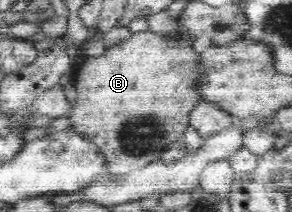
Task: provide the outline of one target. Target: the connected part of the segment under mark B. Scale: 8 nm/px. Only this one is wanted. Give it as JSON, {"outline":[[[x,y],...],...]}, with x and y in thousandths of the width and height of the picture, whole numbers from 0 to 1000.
{"outline":[[[503,132],[387,208],[349,264],[288,288],[267,330],[250,396],[260,481],[253,519],[233,542],[243,599],[349,698],[349,726],[373,755],[373,811],[438,821],[486,802],[517,764],[548,755],[589,670],[627,651],[651,594],[651,542],[699,472],[685,396],[709,311],[699,307],[699,264],[664,231],[664,189],[671,160],[634,137],[562,156],[521,151]]]}

